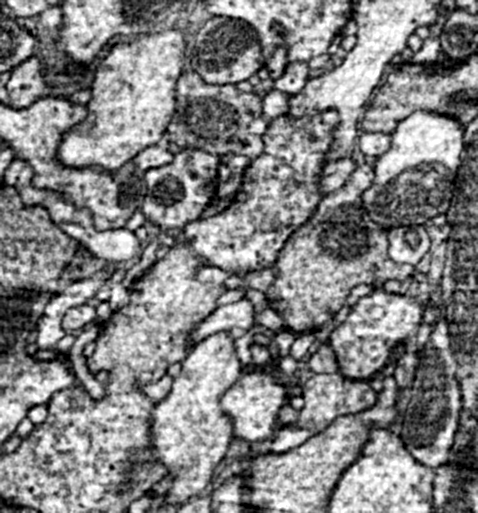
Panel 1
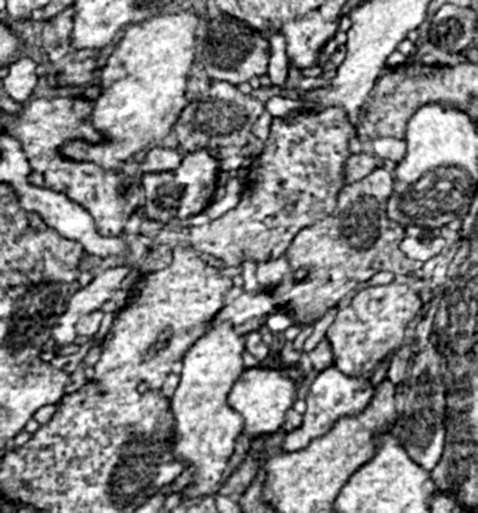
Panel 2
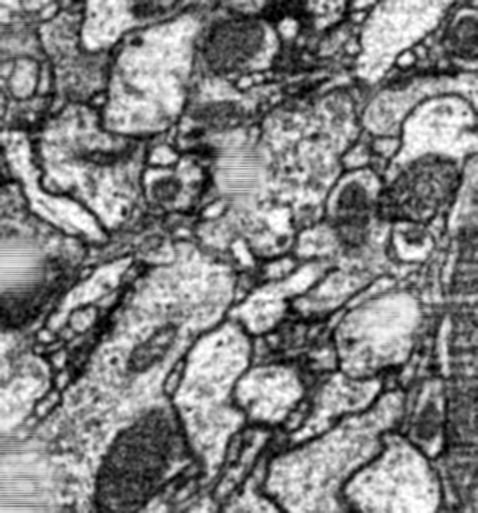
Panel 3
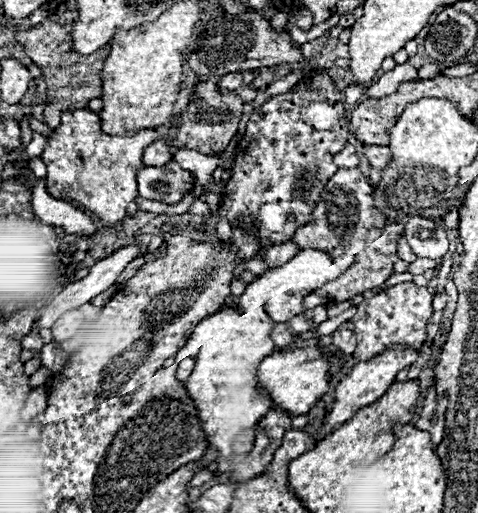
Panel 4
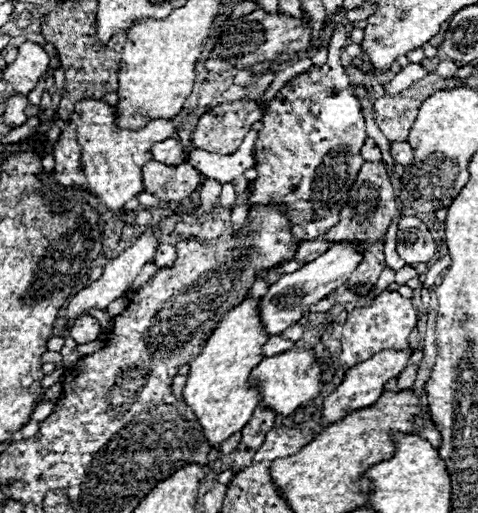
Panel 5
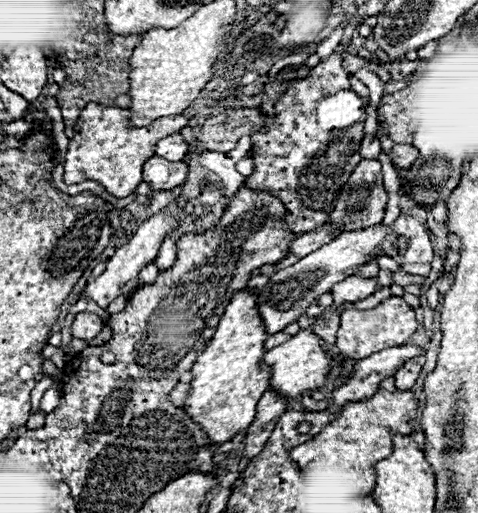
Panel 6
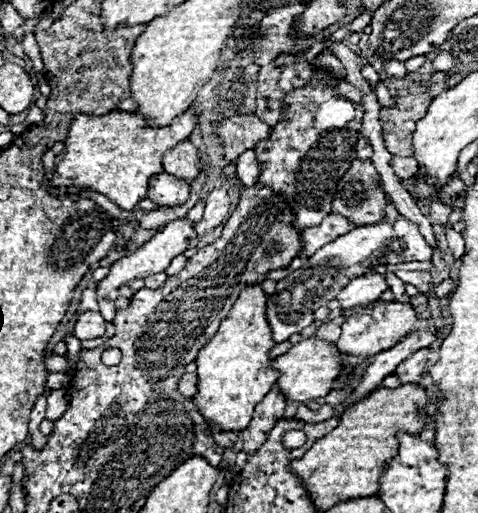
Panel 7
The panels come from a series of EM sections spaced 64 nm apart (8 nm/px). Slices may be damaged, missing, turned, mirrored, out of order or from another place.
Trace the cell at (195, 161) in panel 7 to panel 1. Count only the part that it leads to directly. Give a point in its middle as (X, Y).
(151, 157)

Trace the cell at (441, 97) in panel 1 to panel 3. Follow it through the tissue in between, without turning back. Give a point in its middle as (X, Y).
(384, 116)

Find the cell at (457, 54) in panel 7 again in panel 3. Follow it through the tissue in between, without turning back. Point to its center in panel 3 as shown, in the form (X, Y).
(471, 32)

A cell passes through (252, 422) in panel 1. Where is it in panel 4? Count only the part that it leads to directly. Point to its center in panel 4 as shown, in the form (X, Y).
(298, 379)

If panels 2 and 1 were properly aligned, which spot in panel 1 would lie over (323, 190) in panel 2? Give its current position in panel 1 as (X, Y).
(311, 194)

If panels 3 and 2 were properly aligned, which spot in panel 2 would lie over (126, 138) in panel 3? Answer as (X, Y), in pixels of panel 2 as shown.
(126, 136)

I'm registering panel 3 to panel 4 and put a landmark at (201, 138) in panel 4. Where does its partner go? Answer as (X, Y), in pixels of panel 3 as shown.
(213, 139)

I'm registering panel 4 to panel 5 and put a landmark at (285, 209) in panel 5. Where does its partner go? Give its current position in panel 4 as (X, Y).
(261, 208)

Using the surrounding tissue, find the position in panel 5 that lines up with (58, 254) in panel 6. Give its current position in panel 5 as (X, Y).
(55, 257)

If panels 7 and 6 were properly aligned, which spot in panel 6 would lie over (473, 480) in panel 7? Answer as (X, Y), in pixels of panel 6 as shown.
(468, 485)

